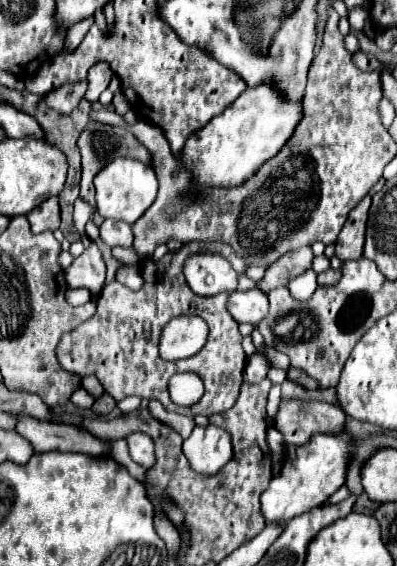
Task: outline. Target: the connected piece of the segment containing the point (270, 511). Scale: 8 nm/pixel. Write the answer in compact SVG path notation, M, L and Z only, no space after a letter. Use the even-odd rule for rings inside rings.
M342 431L338 435L314 435L310 443L302 447L288 445L284 455L282 471L272 477L270 487L262 493L262 515L266 523L288 523L292 517L298 517L322 503L344 485L346 465L352 457L350 433Z

